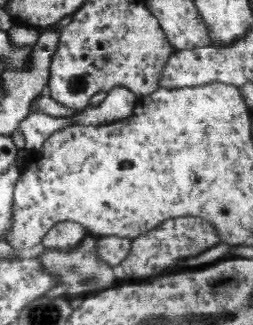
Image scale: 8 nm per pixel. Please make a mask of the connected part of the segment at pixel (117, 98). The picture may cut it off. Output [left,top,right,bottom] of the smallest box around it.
[69,87,138,127]

